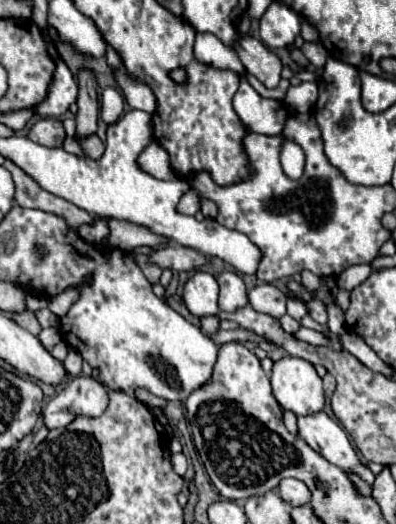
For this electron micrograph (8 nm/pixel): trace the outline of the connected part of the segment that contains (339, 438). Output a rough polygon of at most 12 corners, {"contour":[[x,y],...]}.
{"contour":[[325,412],[299,416],[299,436],[315,452],[367,484],[345,430]]}

